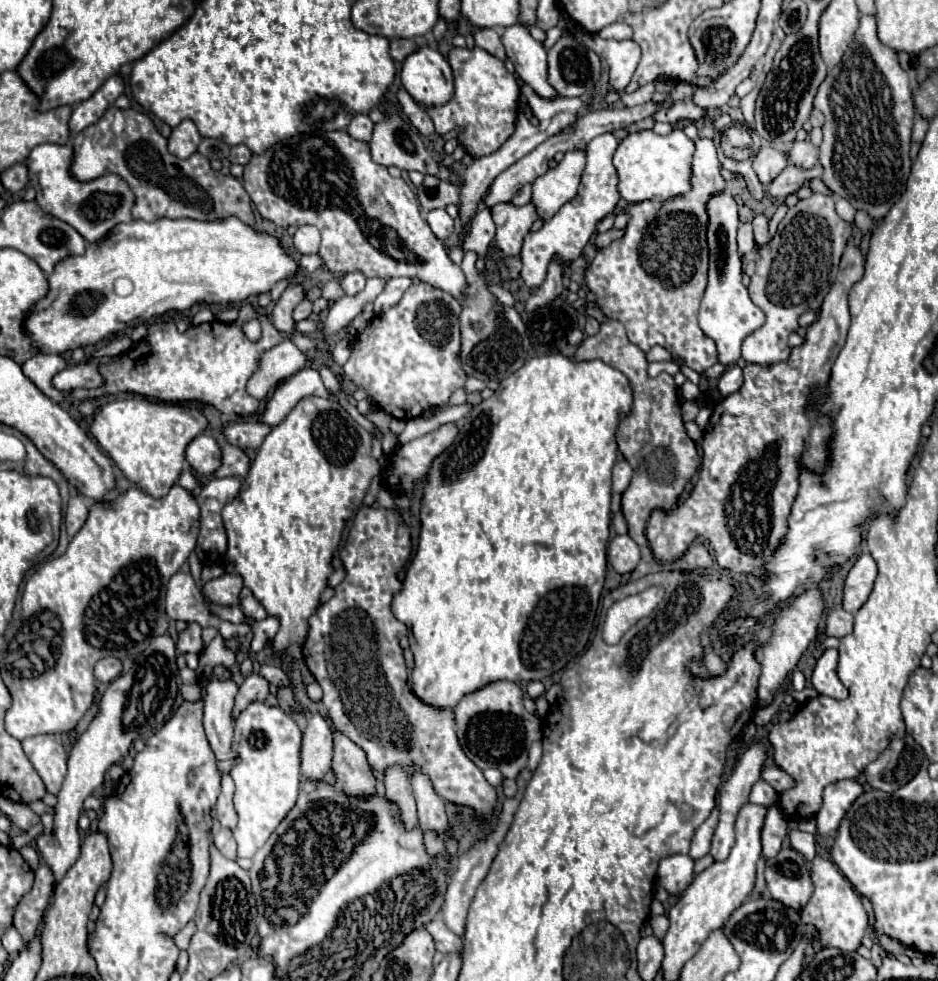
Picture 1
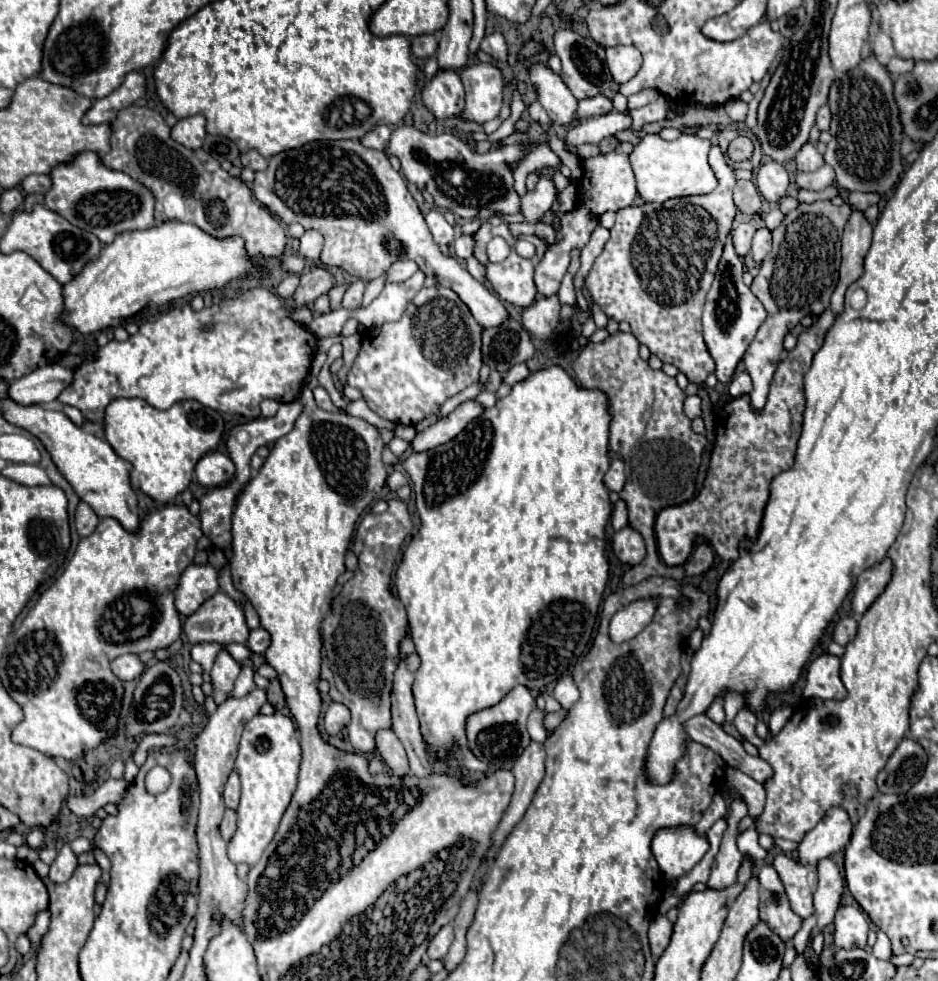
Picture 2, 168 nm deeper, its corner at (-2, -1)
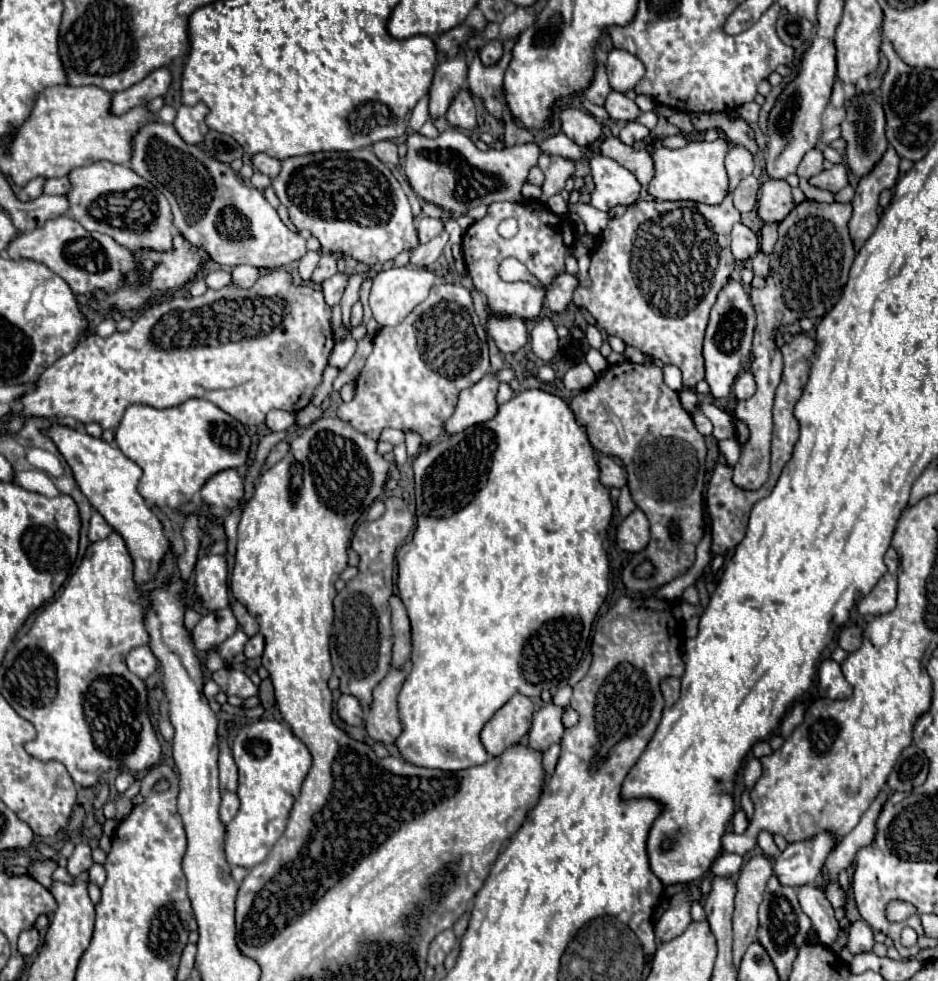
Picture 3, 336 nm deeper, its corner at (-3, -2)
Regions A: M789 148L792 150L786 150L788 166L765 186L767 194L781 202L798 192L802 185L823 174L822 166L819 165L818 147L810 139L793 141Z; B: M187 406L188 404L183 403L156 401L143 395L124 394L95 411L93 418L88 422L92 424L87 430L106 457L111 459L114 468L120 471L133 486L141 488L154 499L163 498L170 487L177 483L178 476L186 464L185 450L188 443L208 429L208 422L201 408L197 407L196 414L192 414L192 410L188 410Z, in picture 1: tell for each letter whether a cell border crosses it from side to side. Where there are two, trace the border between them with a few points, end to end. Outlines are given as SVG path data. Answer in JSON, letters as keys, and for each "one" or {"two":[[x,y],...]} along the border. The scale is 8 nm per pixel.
{"A":{"two":[[789,163],[791,162],[803,169],[809,169],[814,165],[818,165]]},"B":"one"}

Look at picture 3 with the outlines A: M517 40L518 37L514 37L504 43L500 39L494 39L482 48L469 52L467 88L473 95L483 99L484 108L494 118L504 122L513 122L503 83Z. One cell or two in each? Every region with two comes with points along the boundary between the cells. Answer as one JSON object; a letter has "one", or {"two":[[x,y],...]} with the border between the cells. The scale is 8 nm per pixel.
{"A":{"two":[[504,43],[501,57],[493,63],[485,64],[478,57],[478,50]]}}

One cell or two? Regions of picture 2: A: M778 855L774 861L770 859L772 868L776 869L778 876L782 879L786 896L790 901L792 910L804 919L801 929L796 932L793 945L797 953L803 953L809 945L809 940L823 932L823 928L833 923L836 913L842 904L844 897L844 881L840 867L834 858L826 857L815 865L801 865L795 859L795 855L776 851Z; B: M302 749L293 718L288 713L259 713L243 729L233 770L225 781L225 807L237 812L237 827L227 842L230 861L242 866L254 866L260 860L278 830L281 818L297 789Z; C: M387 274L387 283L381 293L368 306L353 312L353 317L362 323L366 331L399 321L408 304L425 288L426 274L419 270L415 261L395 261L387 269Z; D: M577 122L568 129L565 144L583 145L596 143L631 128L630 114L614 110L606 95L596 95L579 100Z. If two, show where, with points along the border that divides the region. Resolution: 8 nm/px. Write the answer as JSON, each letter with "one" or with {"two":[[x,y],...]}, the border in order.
{"A":{"two":[[817,866],[817,884],[812,895],[814,911],[804,919]]},"B":{"two":[[235,769],[240,781],[240,795],[235,810]]},"C":{"two":[[419,270],[416,270],[403,280],[387,282]]},"D":{"two":[[613,110],[595,116],[578,121]]}}

